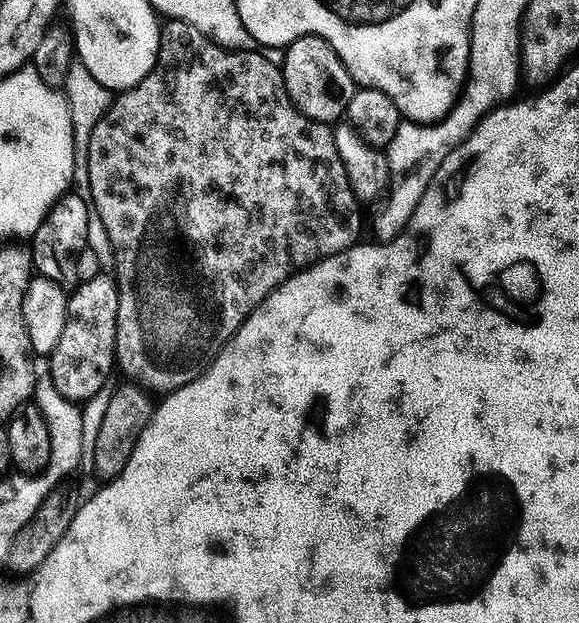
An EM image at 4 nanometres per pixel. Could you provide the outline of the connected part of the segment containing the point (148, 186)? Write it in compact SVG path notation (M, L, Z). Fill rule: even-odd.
M168 20L161 27L160 42L160 53L152 72L142 78L138 86L126 89L113 99L98 126L94 126L94 134L90 134L88 151L90 194L94 194L91 207L99 227L108 224L103 235L112 232L107 243L116 259L114 279L120 295L116 368L124 371L129 381L152 394L173 392L201 376L212 365L212 359L226 346L228 339L240 329L244 319L278 286L286 283L289 276L310 267L317 260L345 252L357 243L361 208L350 186L350 178L346 178L346 166L342 166L342 158L338 158L338 146L334 146L332 128L312 120L295 108L284 85L281 69L276 64L272 65L263 56L263 51L235 52L232 46L214 43L206 34L202 34L202 30L198 30L198 26L190 26L190 22L181 20Z

